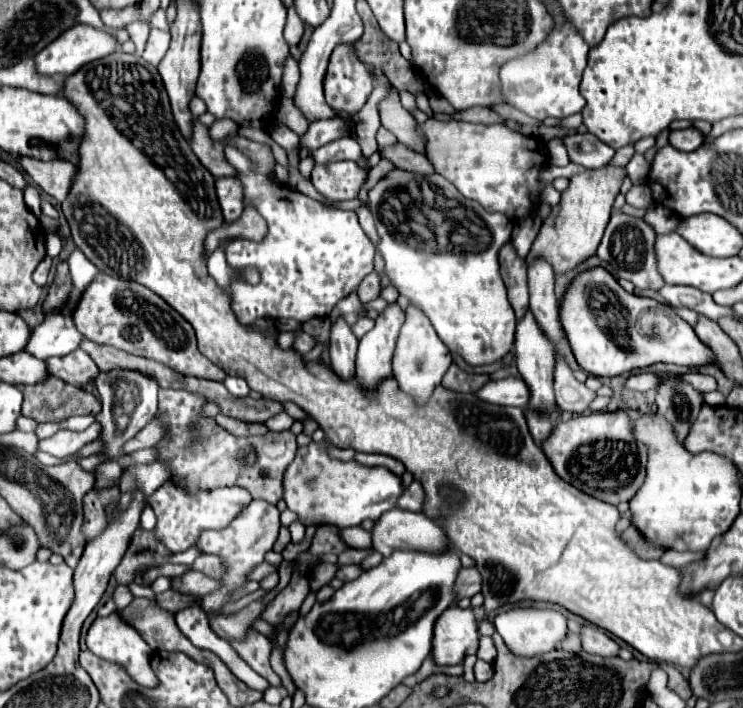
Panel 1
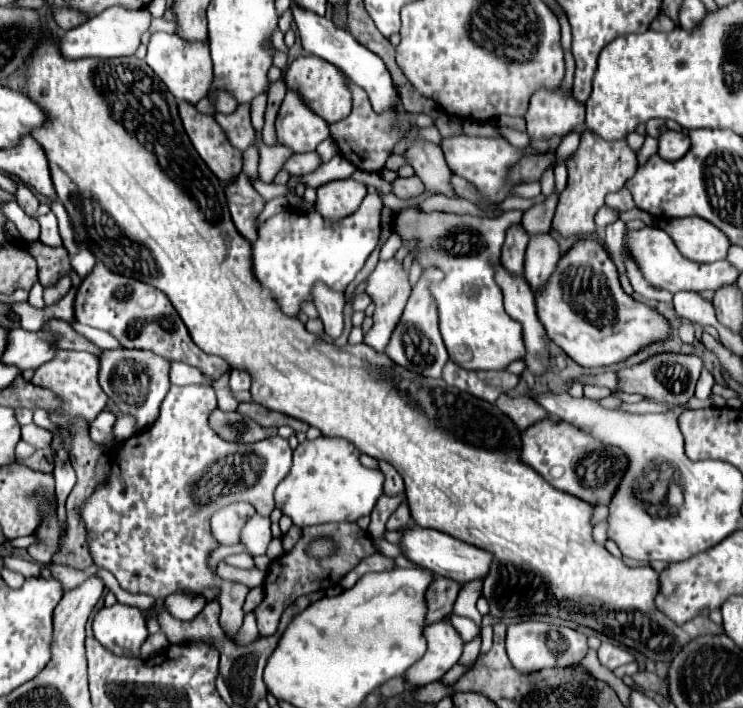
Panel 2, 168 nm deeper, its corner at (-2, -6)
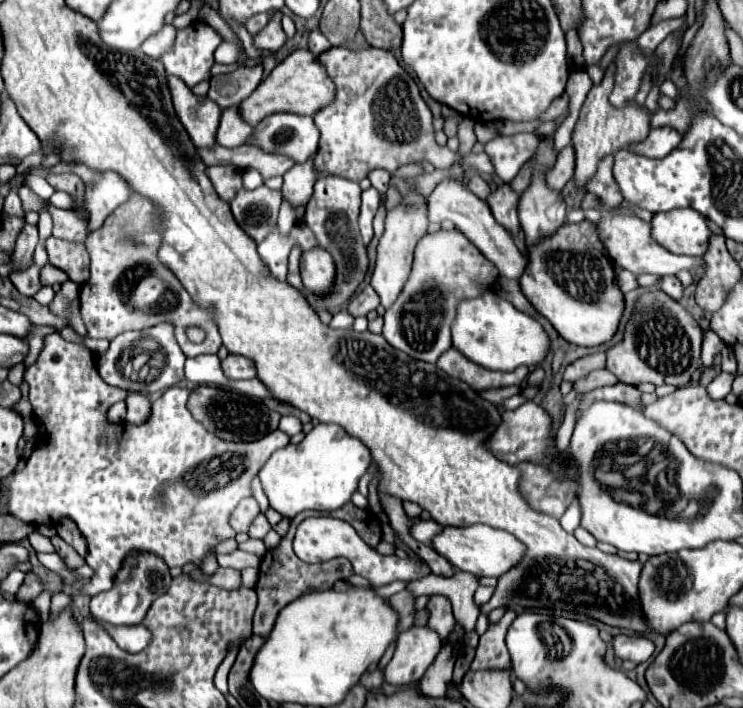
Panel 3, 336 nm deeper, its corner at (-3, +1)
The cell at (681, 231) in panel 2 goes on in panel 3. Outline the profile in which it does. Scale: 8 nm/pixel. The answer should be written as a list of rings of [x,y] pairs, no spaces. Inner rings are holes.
[[[676,209],[652,217],[652,233],[662,247],[676,255],[702,257],[710,243],[710,227],[706,217],[694,209]]]

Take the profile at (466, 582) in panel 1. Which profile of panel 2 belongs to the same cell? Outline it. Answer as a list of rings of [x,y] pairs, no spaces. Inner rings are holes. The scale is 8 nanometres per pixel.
[[[437,576],[429,586],[429,592],[425,592],[425,602],[429,606],[429,612],[425,614],[425,626],[439,622],[445,614],[449,614],[457,594],[459,594],[459,584],[455,580]]]

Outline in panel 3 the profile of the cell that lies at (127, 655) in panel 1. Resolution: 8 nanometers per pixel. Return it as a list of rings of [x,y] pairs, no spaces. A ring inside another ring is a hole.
[[[132,553],[130,557],[126,557],[126,565],[122,565],[122,575],[118,575],[118,581],[114,581],[114,587],[92,597],[90,611],[98,621],[114,627],[140,625],[154,599],[158,599],[170,587],[170,583],[170,569],[166,569],[166,563],[160,557],[154,557],[152,553]]]

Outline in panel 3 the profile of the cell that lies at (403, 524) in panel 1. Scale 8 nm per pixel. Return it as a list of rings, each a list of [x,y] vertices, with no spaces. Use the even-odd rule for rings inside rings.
[[[472,525],[472,527],[444,527],[430,543],[430,547],[440,553],[444,559],[452,563],[454,569],[458,571],[468,571],[476,577],[500,577],[504,575],[510,567],[514,567],[520,559],[522,553],[526,551],[524,545],[510,533],[506,531],[496,531],[486,525]]]

